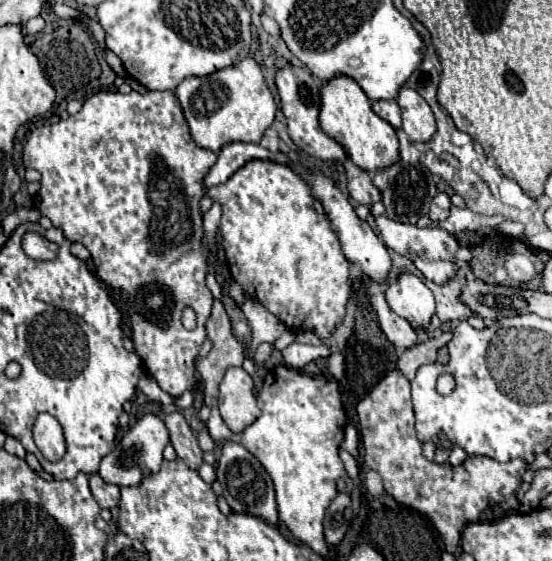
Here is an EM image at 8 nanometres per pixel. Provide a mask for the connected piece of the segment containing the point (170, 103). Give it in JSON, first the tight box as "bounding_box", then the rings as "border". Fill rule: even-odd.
{"bounding_box":[23,90,217,396],"border":[[[149,90],[147,94],[139,94],[139,92],[129,92],[129,94],[121,94],[121,92],[97,92],[93,96],[89,96],[81,110],[73,116],[69,116],[67,120],[59,120],[57,124],[49,124],[49,126],[41,126],[41,128],[35,128],[31,132],[31,136],[27,138],[25,142],[25,148],[23,148],[23,164],[25,168],[33,168],[37,172],[41,172],[41,190],[37,192],[35,196],[35,204],[39,206],[41,214],[51,218],[53,226],[61,228],[65,232],[65,236],[71,240],[71,242],[81,242],[85,244],[85,248],[91,252],[91,258],[93,258],[93,264],[95,264],[95,270],[97,270],[97,276],[109,284],[111,288],[119,290],[121,294],[127,296],[129,302],[135,302],[137,294],[143,292],[145,286],[165,286],[167,292],[171,294],[171,308],[169,308],[169,314],[163,316],[163,318],[149,318],[145,316],[143,312],[133,312],[129,314],[129,322],[131,322],[131,334],[133,334],[133,344],[135,344],[135,350],[139,354],[139,358],[143,360],[143,366],[145,370],[157,380],[157,384],[169,392],[171,396],[181,396],[185,390],[195,390],[195,378],[193,378],[193,360],[201,348],[201,344],[205,342],[205,322],[211,314],[211,304],[213,304],[213,296],[209,292],[209,288],[206,286],[205,278],[207,272],[197,272],[201,270],[201,262],[203,260],[203,224],[201,224],[201,210],[199,210],[199,200],[201,196],[205,194],[205,188],[201,184],[201,176],[205,176],[205,172],[209,172],[209,168],[217,162],[217,154],[207,150],[207,148],[199,148],[191,134],[189,134],[189,126],[187,126],[187,120],[183,116],[183,110],[179,106],[179,100],[175,96],[175,92],[171,90]],[[185,308],[193,308],[197,312],[197,328],[187,332],[181,324],[181,312]]]}

